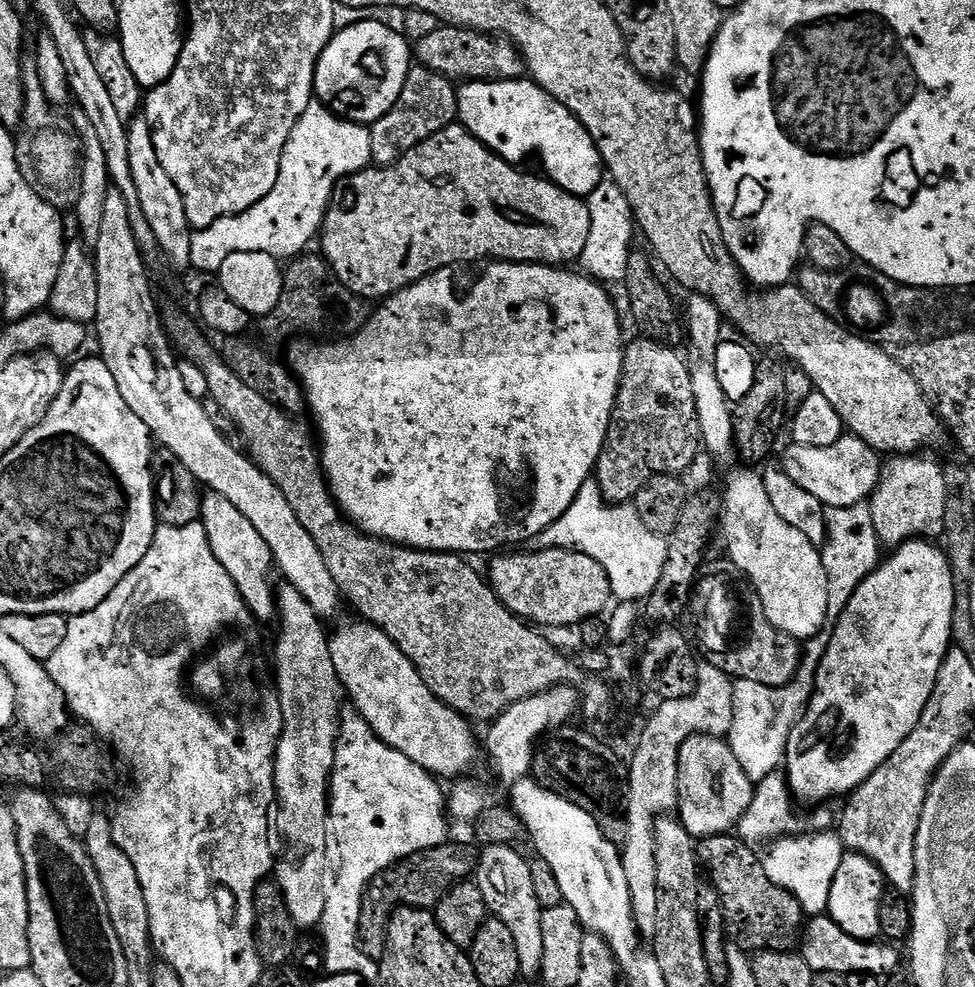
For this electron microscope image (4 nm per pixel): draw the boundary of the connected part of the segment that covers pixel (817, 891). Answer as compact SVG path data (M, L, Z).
M835 831L813 832L802 836L781 838L767 845L768 853L763 853L764 869L770 878L782 890L794 894L809 917L818 916L828 911L830 886L834 886L834 874L844 861L846 849Z

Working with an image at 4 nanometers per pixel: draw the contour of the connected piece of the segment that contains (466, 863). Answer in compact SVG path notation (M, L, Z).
M445 842L436 848L410 854L398 863L382 869L368 883L362 898L362 910L358 918L358 946L362 954L377 962L383 960L388 917L405 903L404 896L424 896L423 907L432 910L454 885L465 883L476 871L478 852L475 847L472 848L467 848L464 844Z

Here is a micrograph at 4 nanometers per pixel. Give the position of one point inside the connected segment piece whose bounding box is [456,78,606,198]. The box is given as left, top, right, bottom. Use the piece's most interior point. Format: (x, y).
(514, 119)

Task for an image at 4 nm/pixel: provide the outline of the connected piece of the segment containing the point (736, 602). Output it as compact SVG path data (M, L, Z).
M735 570L727 571L716 572L708 577L705 575L697 583L690 601L691 615L696 615L696 636L700 639L699 651L702 656L704 651L703 659L732 677L733 681L758 682L767 688L777 688L790 682L796 669L800 667L801 645L790 642L790 637L785 632L778 631L770 623L764 613L762 602L756 599L756 594L747 579Z

